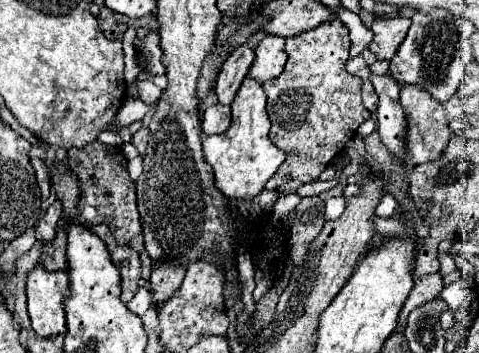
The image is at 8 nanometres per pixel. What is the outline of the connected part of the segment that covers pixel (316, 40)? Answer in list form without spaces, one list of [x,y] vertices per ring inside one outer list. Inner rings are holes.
[[[334,18],[332,22],[326,22],[324,26],[310,30],[308,34],[298,34],[288,38],[286,40],[288,62],[284,66],[284,72],[278,78],[262,84],[268,96],[266,108],[272,122],[270,140],[286,152],[286,160],[278,168],[278,170],[284,170],[284,176],[298,178],[304,184],[318,180],[318,176],[330,164],[330,160],[334,160],[334,156],[344,150],[346,142],[356,136],[356,130],[362,124],[362,120],[370,118],[370,112],[364,108],[360,98],[362,80],[346,72],[346,60],[350,58],[348,48],[350,48],[348,28],[338,18]]]

